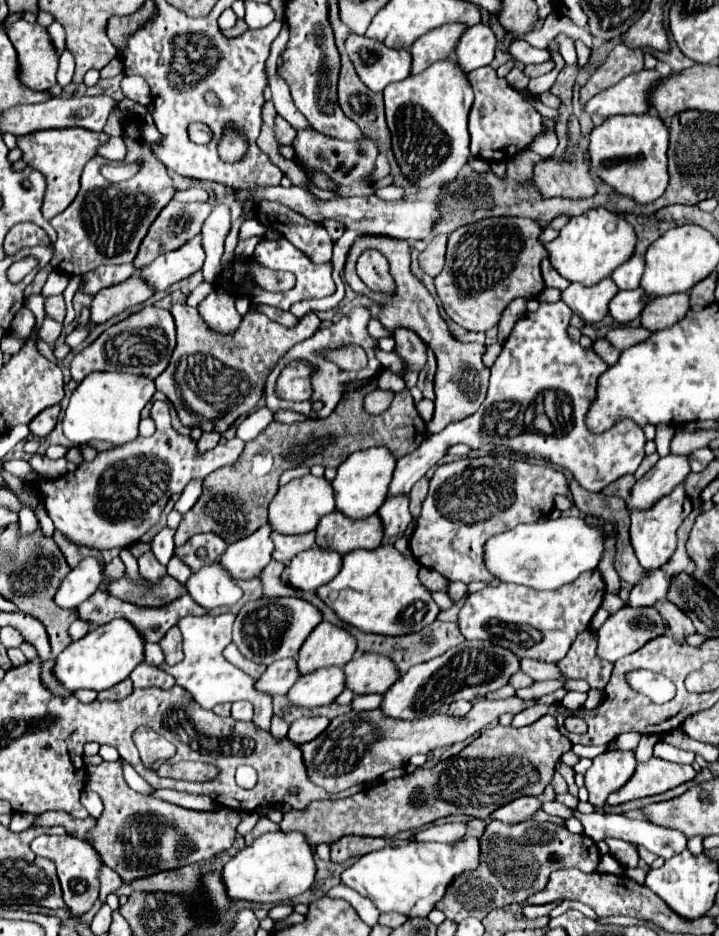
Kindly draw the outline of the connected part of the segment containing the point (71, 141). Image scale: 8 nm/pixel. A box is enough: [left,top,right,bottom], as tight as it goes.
[18,127,110,219]

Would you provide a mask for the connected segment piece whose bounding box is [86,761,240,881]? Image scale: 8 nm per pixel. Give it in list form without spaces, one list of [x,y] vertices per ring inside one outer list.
[[[120,761],[86,767],[86,787],[102,797],[104,813],[96,819],[90,839],[102,861],[112,867],[122,881],[154,875],[164,869],[176,869],[188,863],[212,859],[220,851],[228,851],[236,837],[240,815],[232,809],[190,811],[154,797],[140,795],[128,787],[122,777]]]

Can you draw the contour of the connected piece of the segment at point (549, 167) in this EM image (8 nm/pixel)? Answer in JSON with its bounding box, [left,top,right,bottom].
[534,115,598,199]

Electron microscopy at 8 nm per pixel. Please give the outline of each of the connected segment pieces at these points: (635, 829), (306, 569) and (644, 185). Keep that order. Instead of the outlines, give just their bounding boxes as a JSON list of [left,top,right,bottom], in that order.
[[576,811,686,859],[282,547,342,591],[590,115,668,203]]

